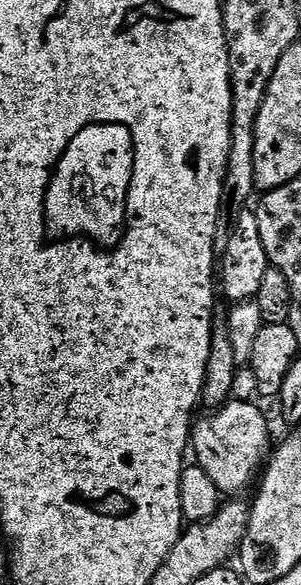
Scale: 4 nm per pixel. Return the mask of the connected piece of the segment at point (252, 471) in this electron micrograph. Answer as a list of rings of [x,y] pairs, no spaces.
[[[239,397],[233,398],[215,414],[208,413],[205,419],[195,420],[190,447],[194,455],[196,451],[195,462],[206,469],[210,481],[218,485],[220,492],[228,497],[239,496],[236,495],[239,491],[244,491],[252,482],[252,486],[257,482],[269,458],[268,419],[254,404]]]

